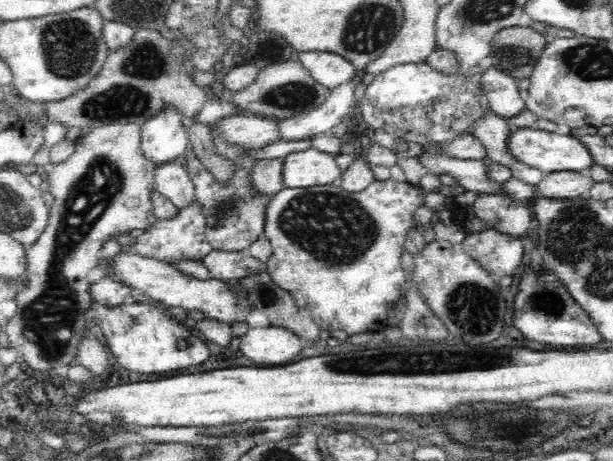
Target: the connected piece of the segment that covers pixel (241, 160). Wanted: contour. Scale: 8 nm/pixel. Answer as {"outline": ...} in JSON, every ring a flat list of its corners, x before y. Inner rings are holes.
{"outline":[[211,121,207,124,208,144,203,151,212,158,226,160,230,167,230,175,221,180,214,175,205,156,199,155,197,149,189,143,183,153,181,165,185,174,194,184,194,202,200,208,205,224,206,239,212,250,227,250,229,252,246,251,259,238,264,236,272,196,255,186,253,178,255,168,263,158,259,158,259,148,239,143,229,139,222,132,221,121]]}

